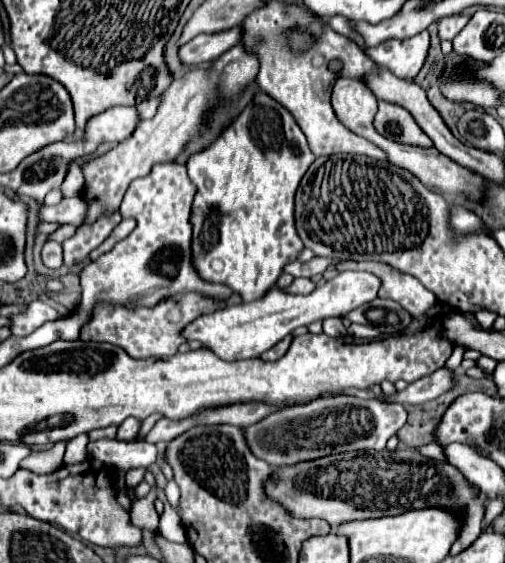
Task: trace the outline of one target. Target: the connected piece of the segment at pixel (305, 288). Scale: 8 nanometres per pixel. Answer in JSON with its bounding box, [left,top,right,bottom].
[285,278,315,294]

